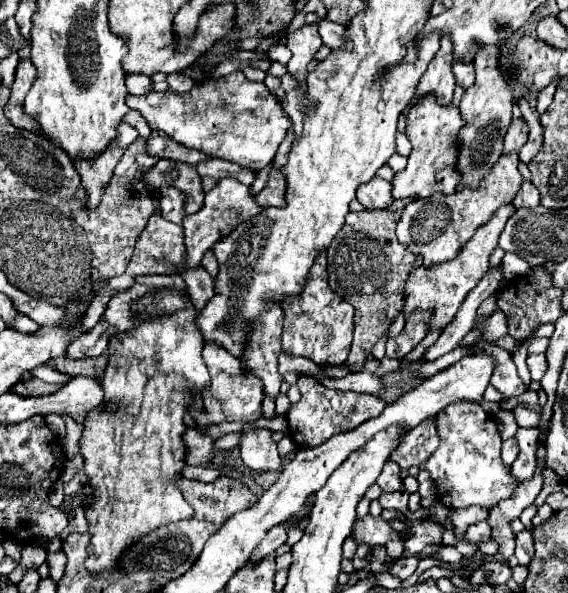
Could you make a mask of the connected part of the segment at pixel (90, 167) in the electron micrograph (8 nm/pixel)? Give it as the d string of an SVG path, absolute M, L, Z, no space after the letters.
M121 122L117 142L113 142L109 146L109 150L105 150L105 154L97 156L91 162L85 162L85 160L75 162L75 168L81 176L81 184L87 190L87 196L89 196L89 202L87 202L89 210L97 208L97 204L101 202L101 198L105 194L105 186L109 186L109 180L113 176L113 168L117 166L117 162L121 160L121 156L129 148L129 144L135 142L137 136L139 134L133 126L129 126L127 122Z

